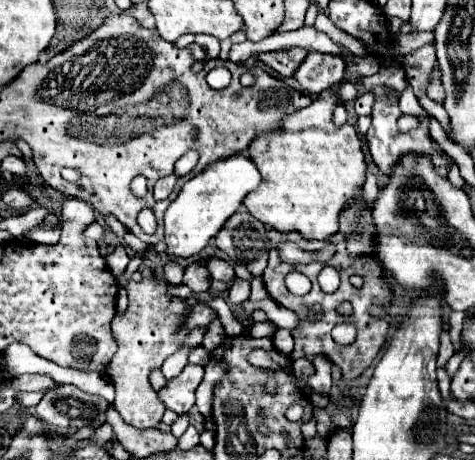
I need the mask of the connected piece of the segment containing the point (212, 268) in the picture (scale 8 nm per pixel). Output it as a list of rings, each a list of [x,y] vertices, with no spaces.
[[[209,257],[209,259],[205,259],[205,267],[207,267],[211,279],[231,281],[231,277],[235,275],[231,263],[227,263],[225,259],[219,259],[219,257]]]

